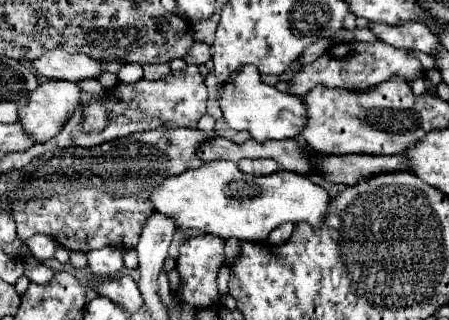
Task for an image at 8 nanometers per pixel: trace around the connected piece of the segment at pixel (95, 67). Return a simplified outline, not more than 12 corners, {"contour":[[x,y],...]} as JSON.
{"contour":[[46,51],[32,61],[38,75],[60,81],[94,79],[102,63],[88,55]]}

